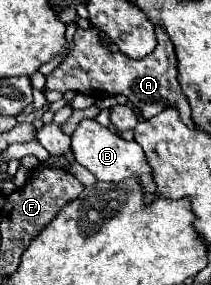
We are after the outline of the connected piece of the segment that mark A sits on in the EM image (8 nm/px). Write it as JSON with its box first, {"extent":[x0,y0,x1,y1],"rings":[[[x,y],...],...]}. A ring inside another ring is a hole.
{"extent":[47,27,193,127],"rings":[[[77,27],[73,35],[73,51],[47,75],[47,89],[65,93],[65,91],[75,91],[75,93],[85,93],[95,99],[101,95],[125,95],[135,107],[143,111],[145,119],[151,119],[153,115],[161,113],[167,107],[177,107],[183,123],[193,127],[191,119],[191,107],[187,103],[187,97],[183,95],[179,81],[177,81],[177,57],[171,39],[165,35],[161,27],[155,29],[157,33],[157,47],[151,55],[135,61],[129,59],[123,53],[113,53],[107,47],[103,47],[99,29],[89,27],[81,29]]]}

